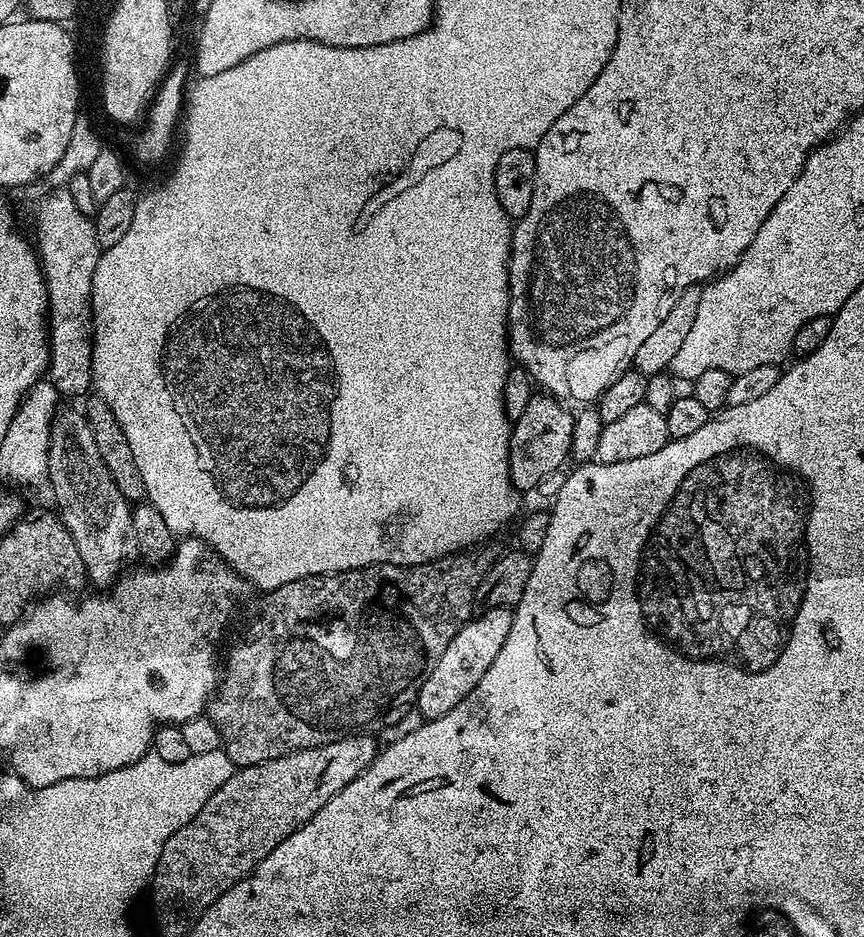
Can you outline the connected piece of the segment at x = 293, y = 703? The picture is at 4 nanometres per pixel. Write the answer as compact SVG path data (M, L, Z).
M467 551L453 552L441 560L431 564L371 564L368 568L352 568L348 572L329 572L327 576L307 576L294 582L286 582L286 586L278 586L267 593L264 605L260 608L260 617L244 632L244 637L228 652L228 665L223 665L222 675L216 685L206 709L207 719L212 719L216 732L220 735L219 743L224 752L232 760L233 765L247 766L261 764L274 758L282 758L286 754L294 754L298 750L317 748L335 740L341 740L349 734L368 730L372 723L384 728L395 716L403 714L415 701L420 692L422 682L434 670L434 662L442 658L442 650L458 634L458 630L474 615L476 604L476 587L482 582L485 572L492 566L493 553L480 552L476 560Z

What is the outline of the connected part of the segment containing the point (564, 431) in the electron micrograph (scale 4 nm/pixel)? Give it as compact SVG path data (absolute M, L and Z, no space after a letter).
M547 394L532 396L524 404L520 417L512 424L508 447L508 475L517 490L532 488L552 476L564 463L569 463L574 438L573 413L563 408L557 397Z

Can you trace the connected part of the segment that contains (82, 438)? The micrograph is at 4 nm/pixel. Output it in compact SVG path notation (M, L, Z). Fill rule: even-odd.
M61 407L52 418L46 484L52 487L61 522L66 530L70 530L74 546L78 546L78 555L82 558L82 566L86 566L88 580L104 584L100 586L111 585L138 556L132 521L133 505L124 497L122 490L118 490L118 482L114 482L106 462L102 462L102 454L98 454L98 446L94 446L94 432L79 407Z

